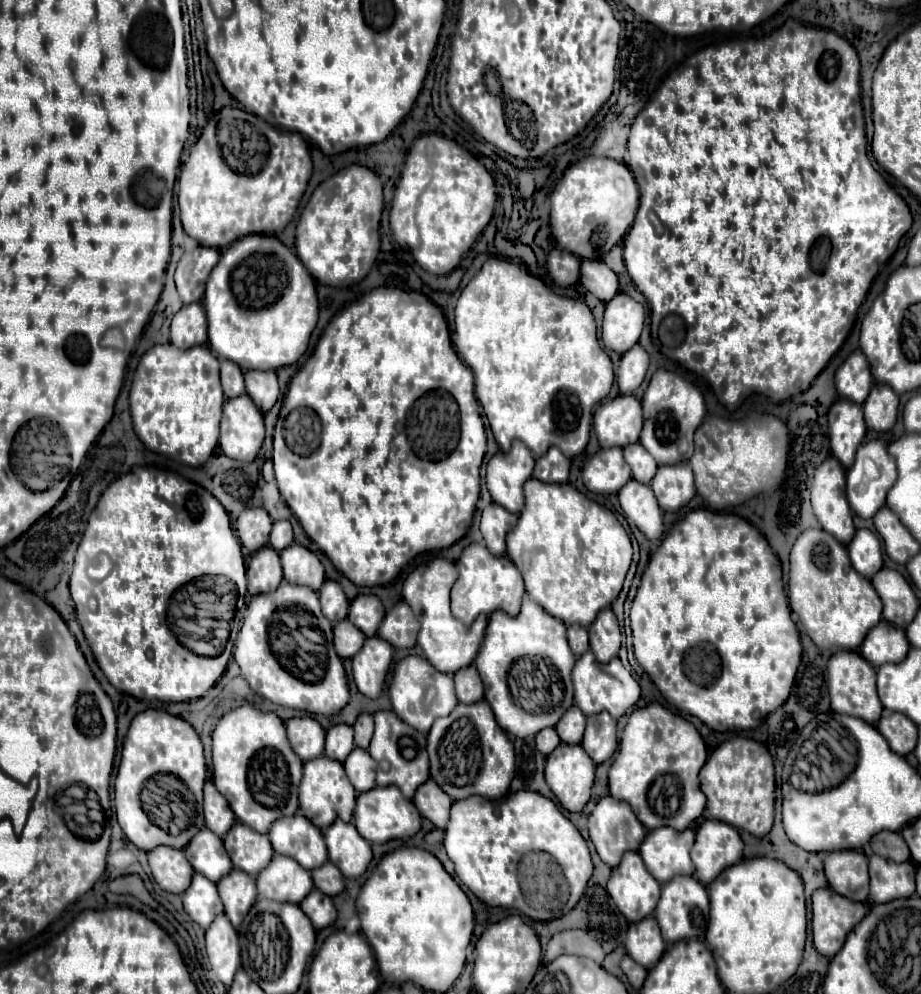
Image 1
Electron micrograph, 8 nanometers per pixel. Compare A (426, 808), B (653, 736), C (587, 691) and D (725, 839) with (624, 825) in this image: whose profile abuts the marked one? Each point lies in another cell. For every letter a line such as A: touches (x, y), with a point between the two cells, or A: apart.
A: apart
B: touches (629, 807)
C: apart
D: apart

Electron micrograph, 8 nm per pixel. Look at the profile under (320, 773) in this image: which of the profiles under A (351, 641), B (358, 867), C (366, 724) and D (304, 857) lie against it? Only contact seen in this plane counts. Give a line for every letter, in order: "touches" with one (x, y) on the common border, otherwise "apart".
A: apart
B: touches (334, 821)
C: apart
D: touches (310, 820)

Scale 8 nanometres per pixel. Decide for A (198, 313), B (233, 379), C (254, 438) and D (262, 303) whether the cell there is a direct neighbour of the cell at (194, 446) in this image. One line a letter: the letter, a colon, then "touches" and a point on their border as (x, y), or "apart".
A: touches (186, 348)
B: touches (220, 381)
C: touches (219, 424)
D: touches (213, 351)

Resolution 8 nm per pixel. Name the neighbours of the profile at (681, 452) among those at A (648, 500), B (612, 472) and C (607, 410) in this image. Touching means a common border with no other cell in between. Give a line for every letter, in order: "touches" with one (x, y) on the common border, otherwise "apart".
A: apart
B: apart
C: touches (643, 420)

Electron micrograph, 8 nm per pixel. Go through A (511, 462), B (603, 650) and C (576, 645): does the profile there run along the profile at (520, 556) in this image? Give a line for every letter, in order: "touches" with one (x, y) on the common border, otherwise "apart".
A: touches (524, 495)
B: touches (597, 614)
C: touches (578, 624)

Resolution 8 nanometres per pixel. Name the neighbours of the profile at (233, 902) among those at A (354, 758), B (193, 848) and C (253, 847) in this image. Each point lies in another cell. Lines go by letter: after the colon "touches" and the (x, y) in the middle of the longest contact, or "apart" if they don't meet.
A: apart
B: touches (225, 875)
C: touches (244, 871)

